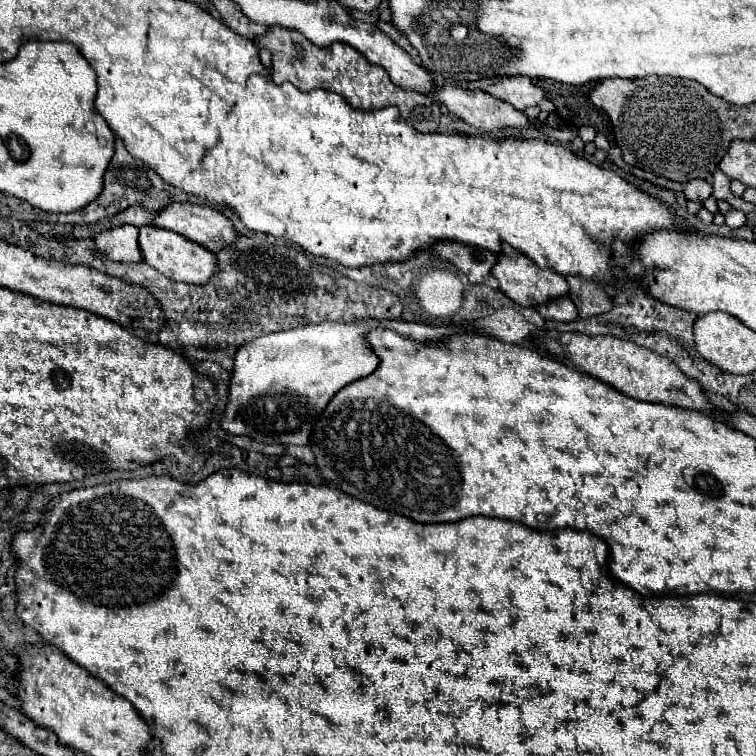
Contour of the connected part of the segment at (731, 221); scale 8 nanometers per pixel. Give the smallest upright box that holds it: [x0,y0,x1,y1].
[726,208,746,228]

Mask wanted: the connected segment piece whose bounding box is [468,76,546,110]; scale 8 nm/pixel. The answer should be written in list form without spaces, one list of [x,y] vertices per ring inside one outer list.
[[[494,76],[494,78],[482,78],[476,82],[470,82],[468,88],[484,90],[492,94],[494,98],[500,98],[504,102],[510,102],[516,110],[526,110],[530,106],[540,104],[546,98],[546,92],[534,84],[530,78],[524,76]]]

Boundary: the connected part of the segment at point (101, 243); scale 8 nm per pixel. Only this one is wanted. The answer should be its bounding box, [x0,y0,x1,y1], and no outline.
[96,224,142,262]

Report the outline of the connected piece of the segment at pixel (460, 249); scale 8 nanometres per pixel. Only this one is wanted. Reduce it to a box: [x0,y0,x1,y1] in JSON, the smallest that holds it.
[432,242,498,284]

